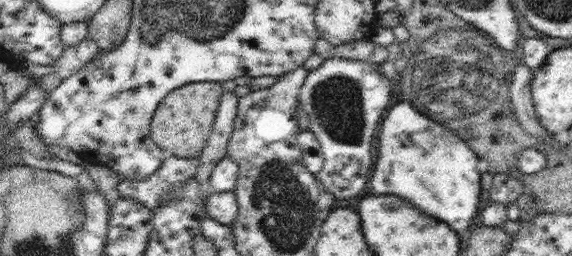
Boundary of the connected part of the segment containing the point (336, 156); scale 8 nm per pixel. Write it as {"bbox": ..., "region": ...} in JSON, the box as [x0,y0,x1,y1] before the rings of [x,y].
{"bbox":[299,57,392,199],"region":[[[343,57],[328,58],[324,63],[309,71],[299,91],[299,104],[309,116],[310,131],[320,143],[324,156],[323,169],[317,174],[317,180],[326,192],[332,193],[336,199],[348,199],[364,191],[372,171],[372,139],[374,131],[379,129],[382,113],[390,103],[392,83],[380,72],[380,67],[370,60],[360,61]]]}

